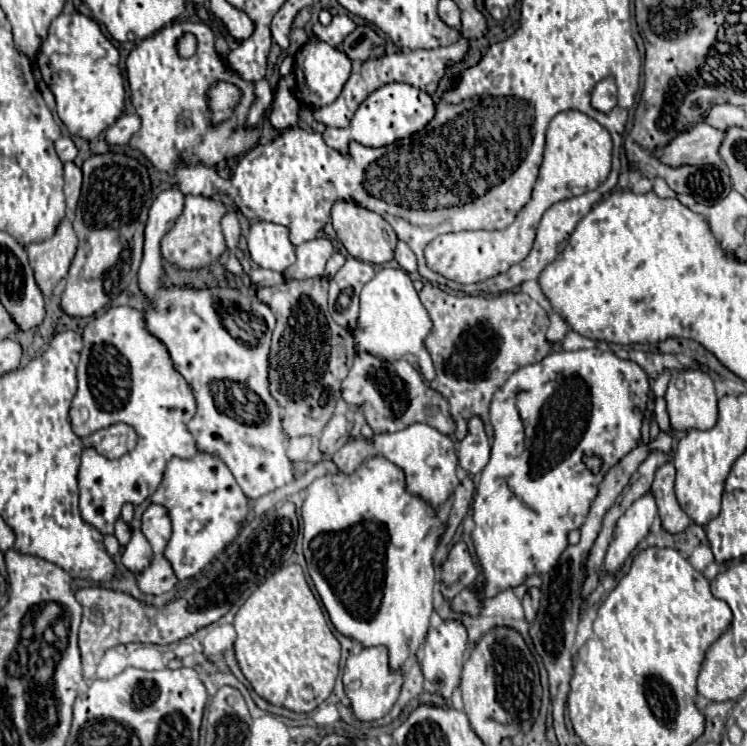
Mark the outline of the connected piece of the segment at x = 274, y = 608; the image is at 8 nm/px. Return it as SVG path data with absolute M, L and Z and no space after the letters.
M289 564L281 568L277 574L269 576L241 606L235 614L233 622L237 630L235 640L235 656L245 674L251 682L255 692L271 704L285 706L293 712L313 712L321 702L329 698L335 686L335 678L339 672L339 658L341 658L341 644L333 636L325 614L313 596L303 568L299 564Z

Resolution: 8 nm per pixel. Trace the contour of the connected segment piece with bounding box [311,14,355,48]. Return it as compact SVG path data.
M337 14L337 16L333 16L333 20L331 20L331 24L329 26L321 26L319 22L311 28L311 32L313 32L313 36L317 38L317 40L321 40L321 42L327 42L329 46L341 46L341 42L351 34L355 30L355 22L349 18L349 16L345 16L345 14Z

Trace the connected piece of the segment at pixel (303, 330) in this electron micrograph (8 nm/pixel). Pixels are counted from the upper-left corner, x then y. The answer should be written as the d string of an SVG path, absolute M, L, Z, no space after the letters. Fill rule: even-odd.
M327 278L285 280L271 288L259 288L257 298L277 316L269 354L271 394L283 408L283 428L293 436L319 436L331 420L335 404L341 398L341 382L347 376L347 354L343 340L349 340L345 328L337 328L327 308Z

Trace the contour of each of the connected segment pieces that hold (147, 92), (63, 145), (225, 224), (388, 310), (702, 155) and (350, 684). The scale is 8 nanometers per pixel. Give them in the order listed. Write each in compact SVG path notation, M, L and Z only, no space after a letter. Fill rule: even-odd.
M173 22L169 26L165 26L161 32L157 32L157 36L145 38L141 40L131 54L127 56L125 62L127 68L127 80L129 80L129 88L131 88L131 104L137 112L137 116L141 118L141 128L139 132L135 132L129 140L129 146L139 150L159 172L171 173L175 169L177 162L183 160L185 164L213 164L218 169L227 166L229 160L239 158L241 154L245 154L249 148L257 146L259 138L261 138L261 126L263 126L263 118L257 126L247 126L247 114L249 108L255 104L255 88L253 82L247 82L243 78L239 78L239 74L231 72L225 64L225 60L219 56L219 52L213 46L213 30L203 24L203 22ZM183 32L193 32L199 40L199 48L195 52L195 56L191 58L181 58L177 54L177 38ZM217 80L225 80L225 82L233 82L241 88L243 98L239 102L239 106L235 108L233 116L229 120L225 120L223 124L211 124L209 118L209 106L207 106L207 88L217 82Z
M59 138L59 140L55 142L55 150L57 150L57 154L59 154L59 158L61 158L63 162L73 162L73 160L77 158L77 154L79 154L79 150L77 150L77 146L73 144L71 138Z
M233 210L227 212L227 214L221 218L221 228L223 228L225 240L227 240L227 248L229 248L231 252L235 252L237 242L239 242L239 234L241 234L241 226L239 226L239 218L237 218L237 214L235 214Z
M381 268L371 282L367 282L360 294L359 324L353 330L355 346L385 362L395 362L403 356L413 356L418 363L418 369L429 382L436 377L431 354L423 346L427 334L431 332L431 318L425 306L419 300L417 290L413 288L411 278L401 268Z
M699 122L691 126L691 130L679 132L667 146L659 146L655 150L655 158L671 168L681 166L705 166L719 164L719 144L723 140L723 132L713 126Z
M371 646L371 648L361 648L359 652L351 654L347 658L345 670L343 670L343 684L345 692L351 700L353 714L359 720L377 720L383 718L391 706L395 704L401 686L403 686L403 672L401 670L391 670L389 666L389 654L385 646Z

